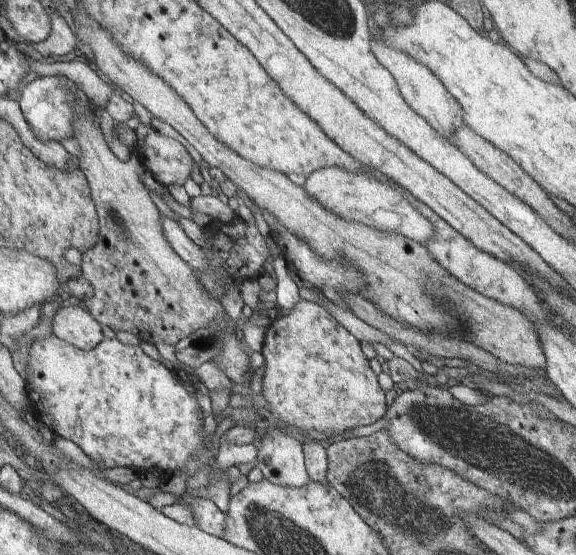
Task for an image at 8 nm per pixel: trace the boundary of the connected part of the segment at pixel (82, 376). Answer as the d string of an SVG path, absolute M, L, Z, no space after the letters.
M53 333L38 337L29 347L27 361L25 382L31 411L54 434L74 441L98 467L133 466L143 472L158 468L164 479L182 469L187 476L188 495L212 500L220 511L227 513L234 490L223 478L225 470L215 467L215 459L210 462L212 436L208 436L208 449L202 450L204 419L197 409L196 395L188 393L164 364L151 359L140 346L122 344L110 334L88 351L68 344Z

